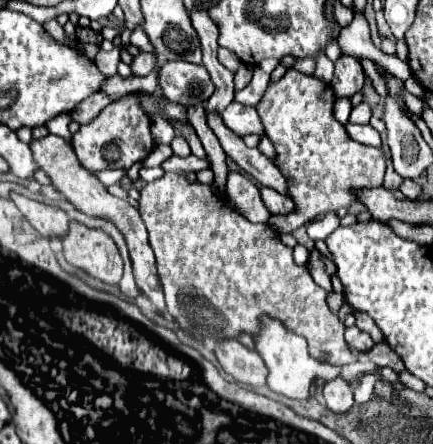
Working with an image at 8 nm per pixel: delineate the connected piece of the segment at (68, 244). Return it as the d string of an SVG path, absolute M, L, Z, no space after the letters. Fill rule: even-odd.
M71 223L71 229L69 233L63 237L63 253L65 253L65 259L67 263L71 263L73 267L85 271L87 275L107 283L107 285L117 285L121 275L123 275L123 261L121 261L121 255L113 243L113 239L97 229L89 229L81 223Z

